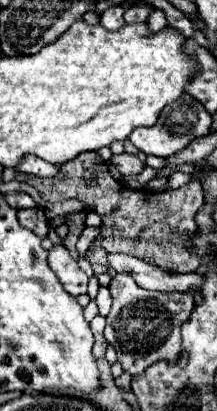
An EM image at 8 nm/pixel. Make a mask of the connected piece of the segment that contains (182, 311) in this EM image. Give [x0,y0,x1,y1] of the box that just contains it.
[104,273,196,375]

